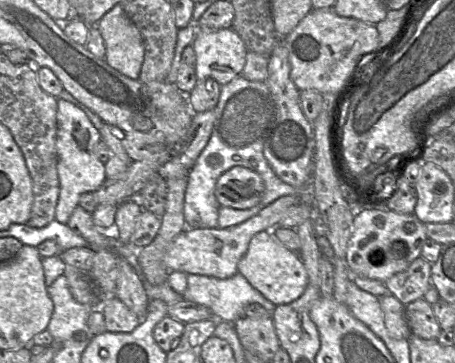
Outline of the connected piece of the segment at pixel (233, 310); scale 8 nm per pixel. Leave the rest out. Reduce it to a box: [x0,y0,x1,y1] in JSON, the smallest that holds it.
[184,272,276,323]

